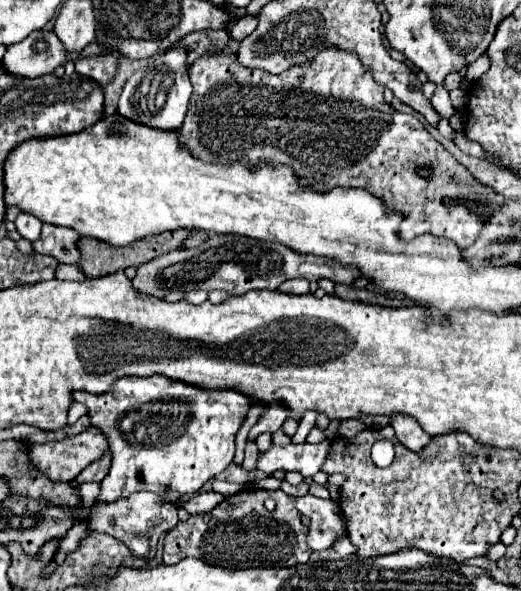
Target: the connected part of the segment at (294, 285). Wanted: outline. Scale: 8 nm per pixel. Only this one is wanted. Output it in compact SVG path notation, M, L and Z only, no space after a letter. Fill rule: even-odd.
M287 280L277 290L287 292L287 294L307 294L309 292L309 282L305 282L305 280Z

